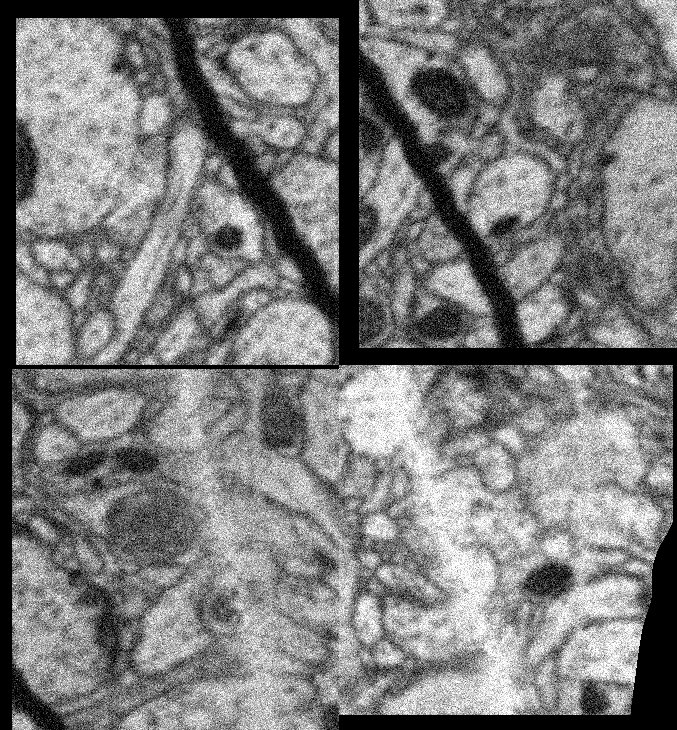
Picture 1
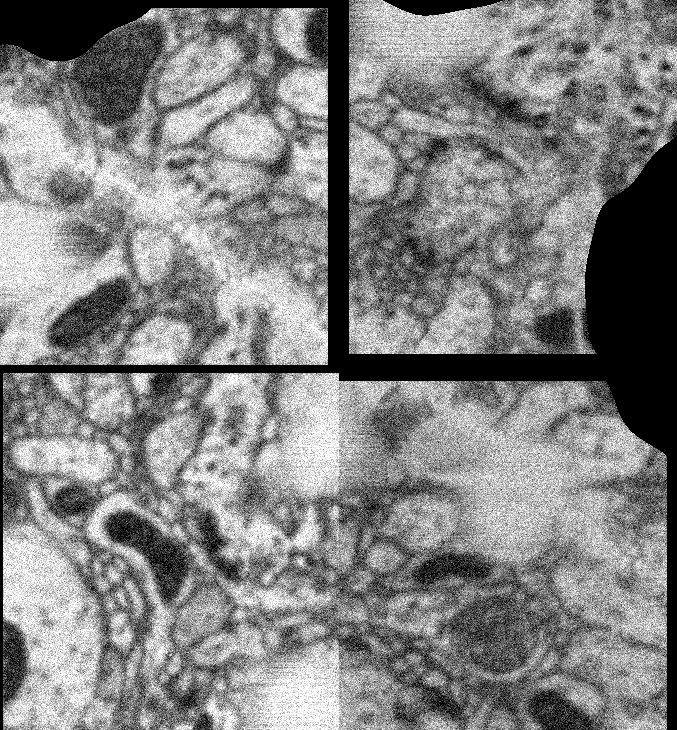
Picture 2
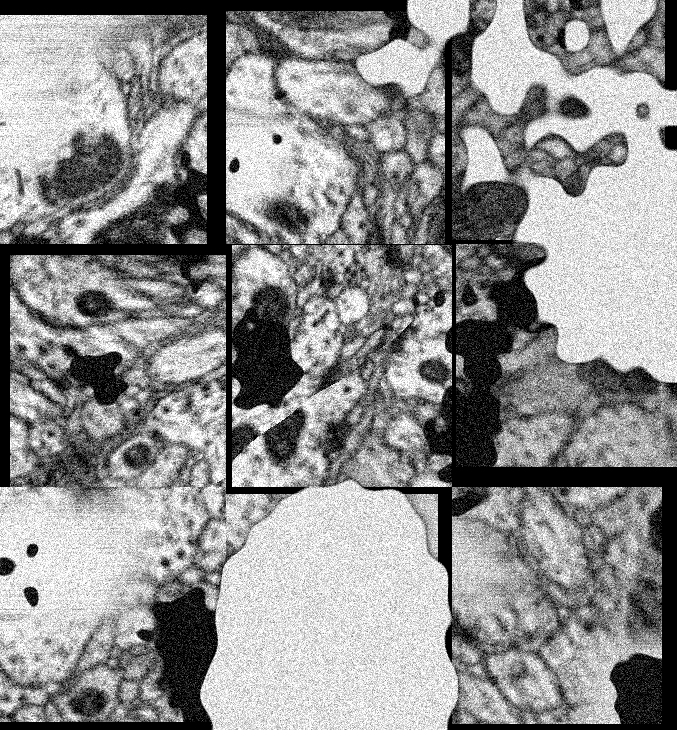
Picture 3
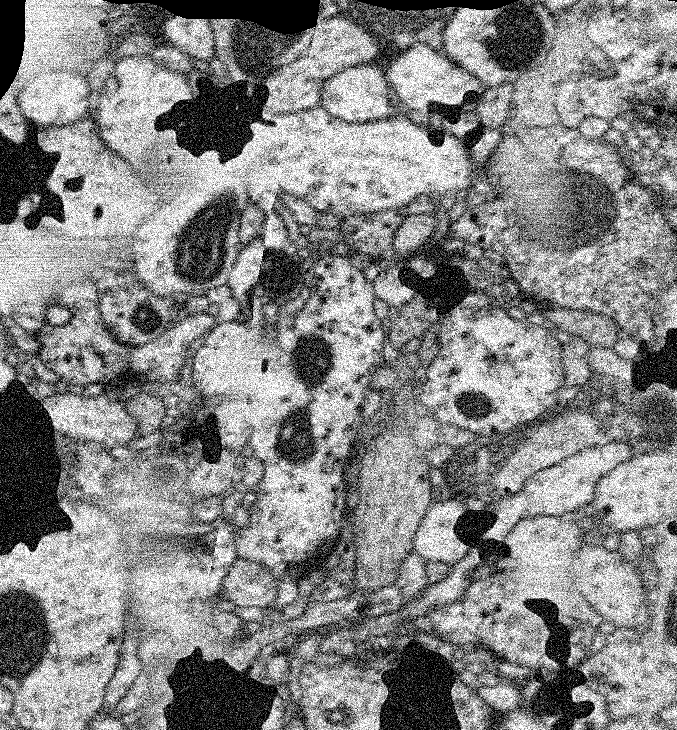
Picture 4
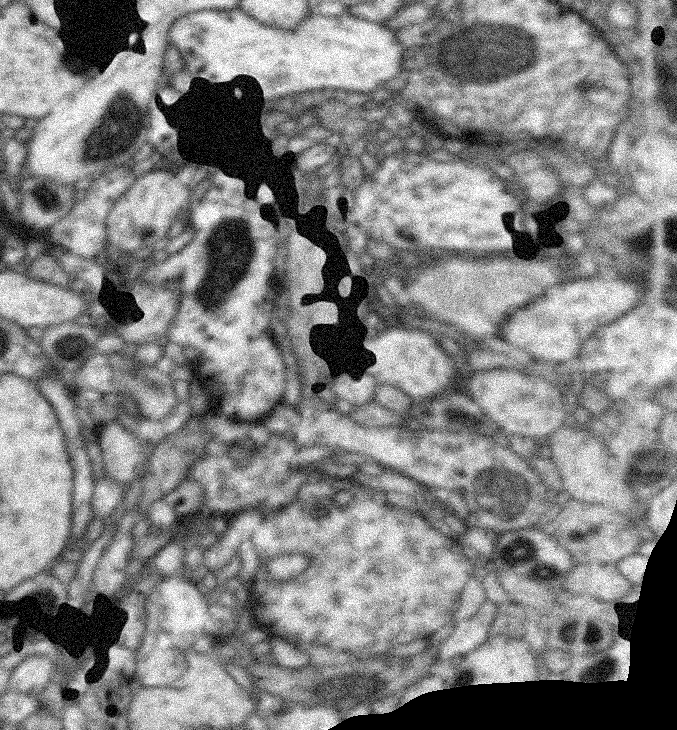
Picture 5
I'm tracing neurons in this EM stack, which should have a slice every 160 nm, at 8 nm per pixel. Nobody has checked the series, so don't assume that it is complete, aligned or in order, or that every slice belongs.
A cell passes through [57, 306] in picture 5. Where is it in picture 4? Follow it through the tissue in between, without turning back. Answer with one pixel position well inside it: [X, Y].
[101, 420]

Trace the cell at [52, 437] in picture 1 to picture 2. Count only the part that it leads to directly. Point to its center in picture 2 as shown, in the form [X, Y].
[383, 557]

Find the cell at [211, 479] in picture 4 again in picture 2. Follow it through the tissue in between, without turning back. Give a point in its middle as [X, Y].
[167, 446]

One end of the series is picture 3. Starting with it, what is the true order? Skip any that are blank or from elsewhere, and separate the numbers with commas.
3, 4, 5, 2, 1

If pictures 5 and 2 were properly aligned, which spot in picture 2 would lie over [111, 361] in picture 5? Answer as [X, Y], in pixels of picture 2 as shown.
[116, 517]

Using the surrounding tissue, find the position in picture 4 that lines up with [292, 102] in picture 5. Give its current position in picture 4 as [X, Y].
[393, 214]

